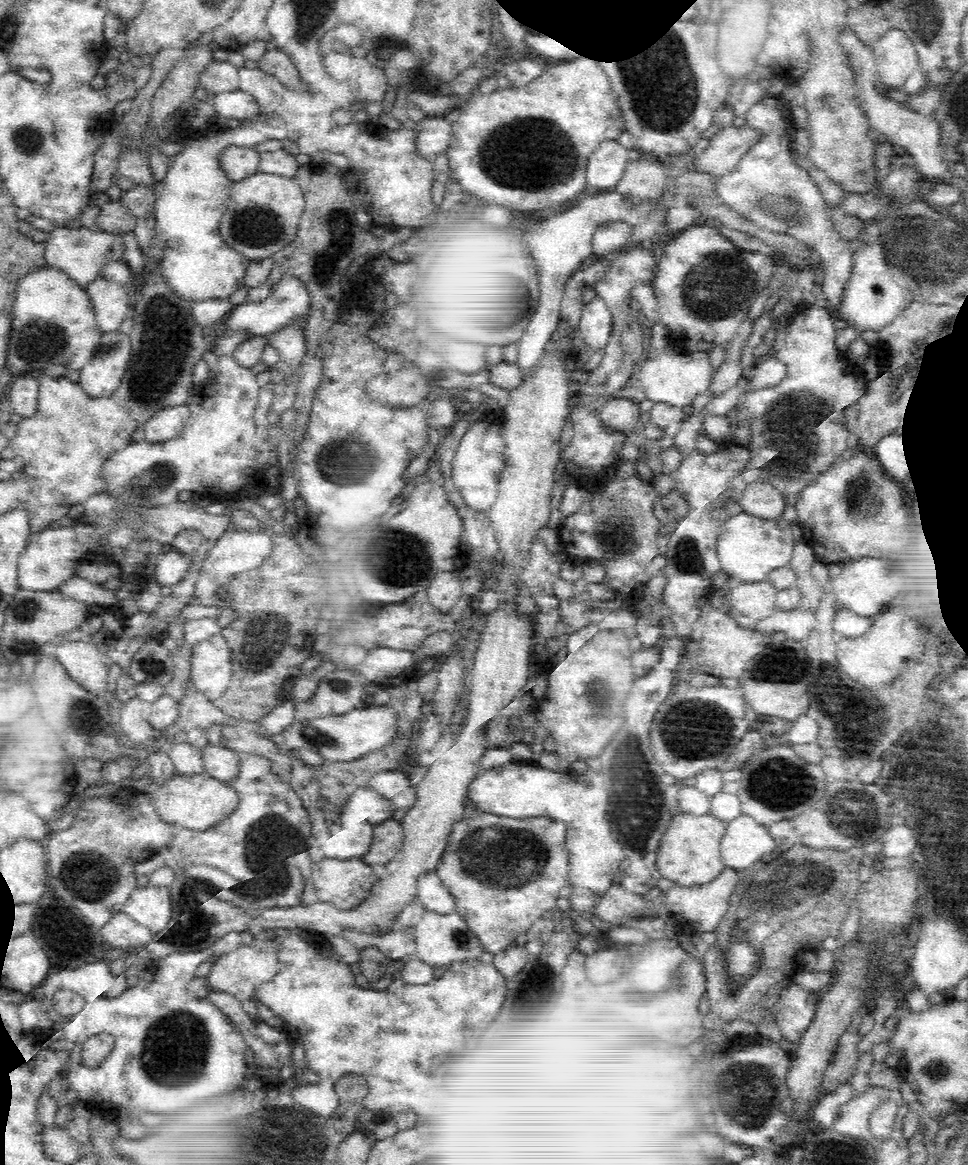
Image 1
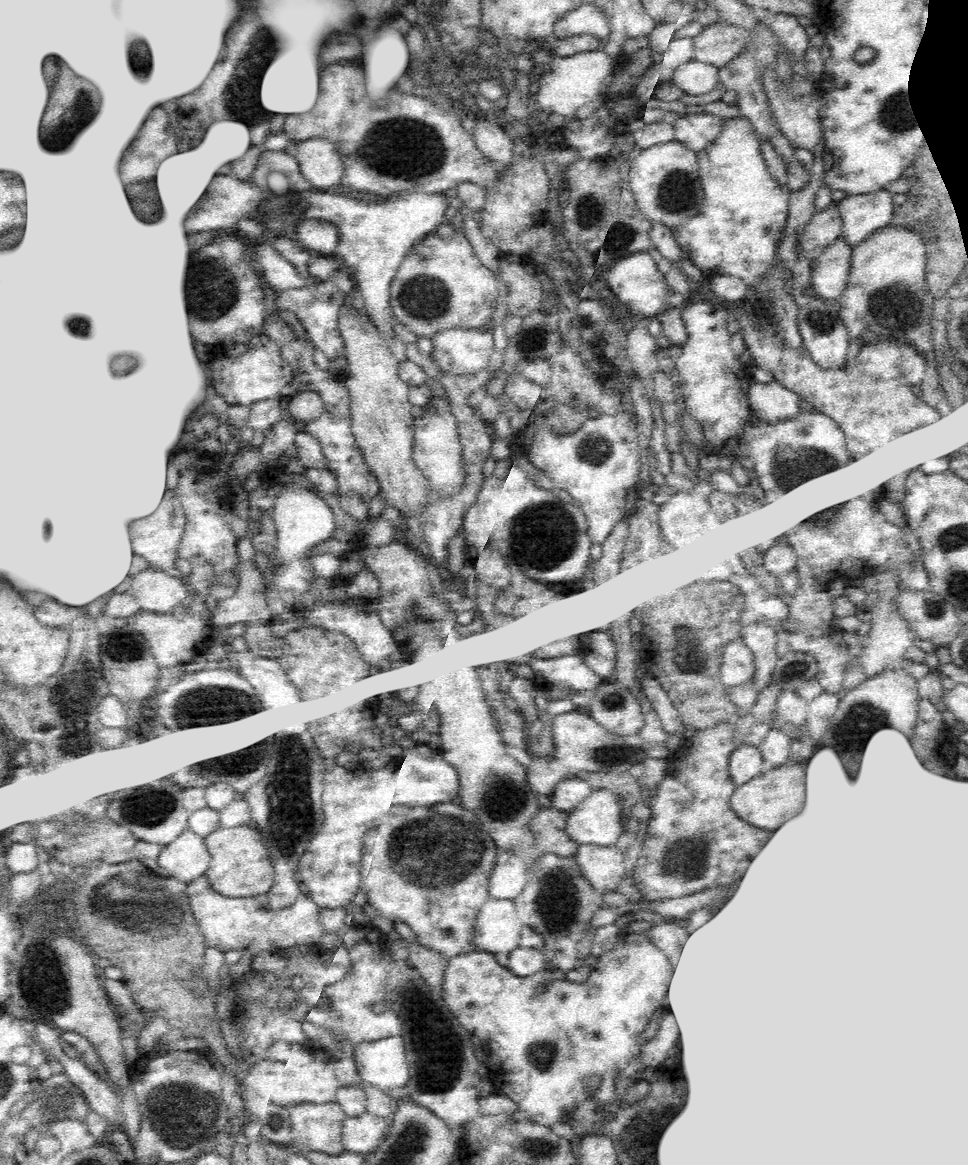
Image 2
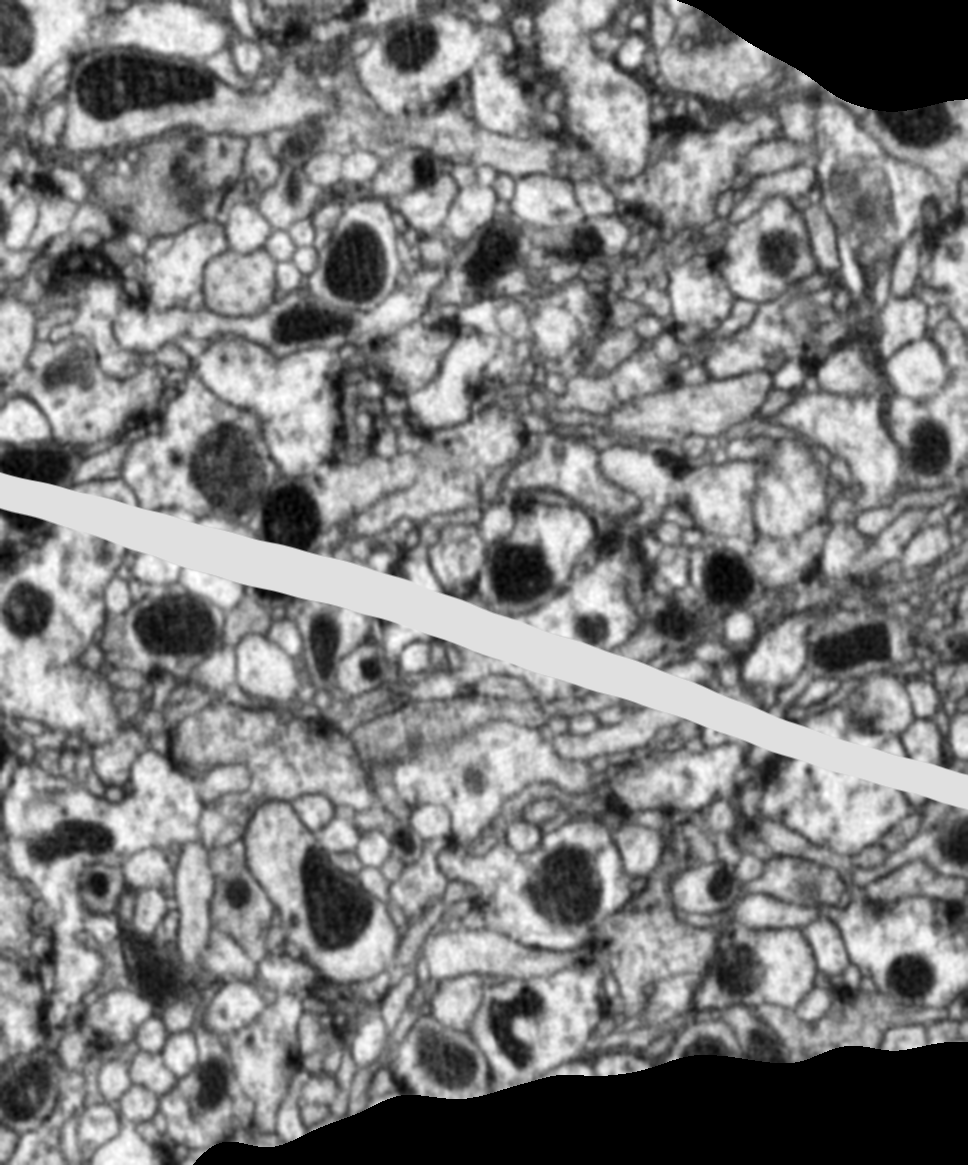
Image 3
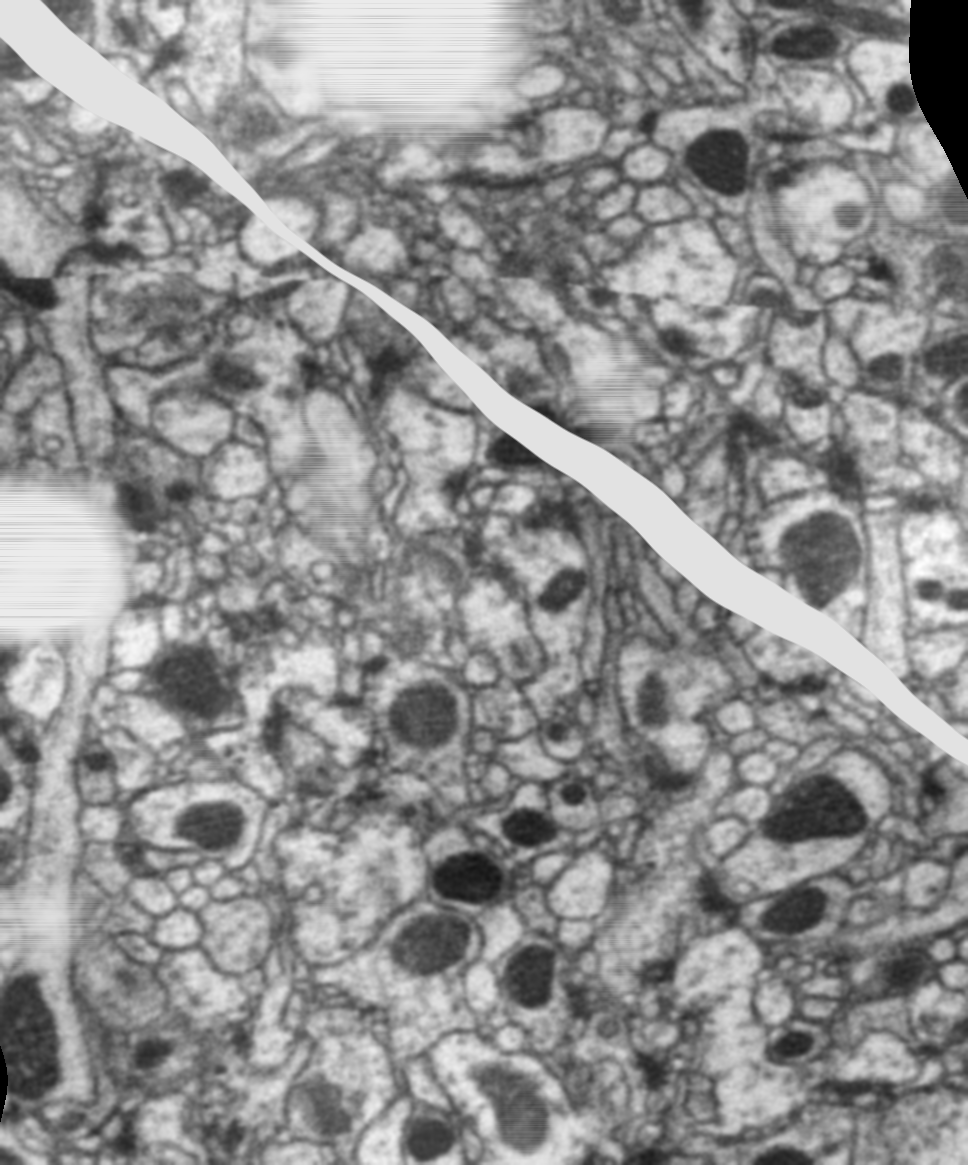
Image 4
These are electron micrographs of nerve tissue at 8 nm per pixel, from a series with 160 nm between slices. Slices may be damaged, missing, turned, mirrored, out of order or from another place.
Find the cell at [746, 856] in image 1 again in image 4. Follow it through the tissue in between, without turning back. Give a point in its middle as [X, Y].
[181, 929]

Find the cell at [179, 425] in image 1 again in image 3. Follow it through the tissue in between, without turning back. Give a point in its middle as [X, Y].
[641, 848]

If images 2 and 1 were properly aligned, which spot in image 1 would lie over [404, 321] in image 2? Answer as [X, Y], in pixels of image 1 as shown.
[517, 327]

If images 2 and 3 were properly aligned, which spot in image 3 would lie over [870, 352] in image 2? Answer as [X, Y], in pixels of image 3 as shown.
[694, 941]

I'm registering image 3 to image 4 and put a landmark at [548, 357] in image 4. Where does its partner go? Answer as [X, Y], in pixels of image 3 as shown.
[781, 598]

